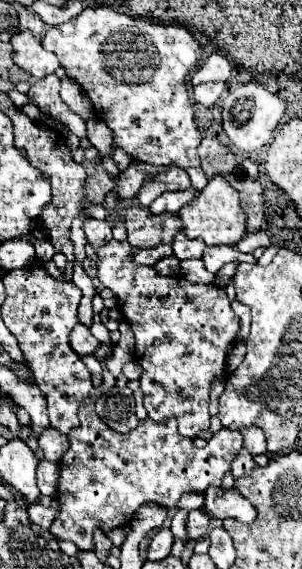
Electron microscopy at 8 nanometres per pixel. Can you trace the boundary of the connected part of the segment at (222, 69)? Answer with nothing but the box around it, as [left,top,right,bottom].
[191,54,231,86]

